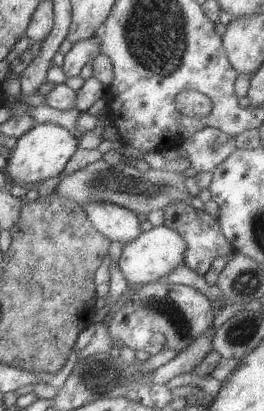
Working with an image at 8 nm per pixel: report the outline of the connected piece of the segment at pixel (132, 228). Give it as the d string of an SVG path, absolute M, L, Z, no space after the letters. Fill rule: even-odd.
M89 201L82 209L94 230L110 241L116 240L124 245L141 232L136 214L125 207L107 201Z

